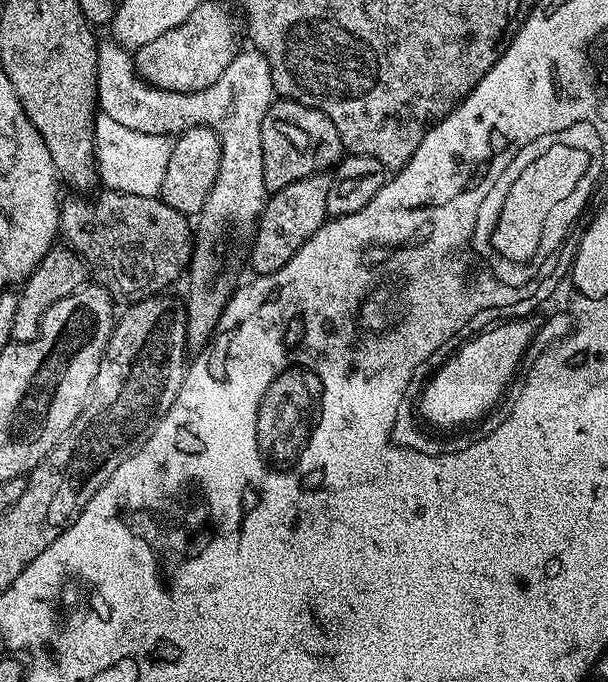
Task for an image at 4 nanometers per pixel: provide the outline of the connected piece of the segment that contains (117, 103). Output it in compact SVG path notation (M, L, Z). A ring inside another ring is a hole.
M101 43L98 47L96 79L96 103L103 115L114 118L114 122L127 126L129 130L173 138L191 128L212 128L222 146L218 178L210 190L210 198L206 198L204 211L198 217L198 243L193 247L192 263L188 266L186 276L186 348L189 353L195 354L202 351L216 335L220 315L234 291L234 284L220 273L220 256L212 247L223 238L228 227L251 225L264 208L266 189L262 174L262 118L266 118L266 110L274 103L270 64L261 52L240 50L230 66L222 70L222 78L206 86L206 90L175 92L148 84L137 72L132 52L121 44L107 43Z

